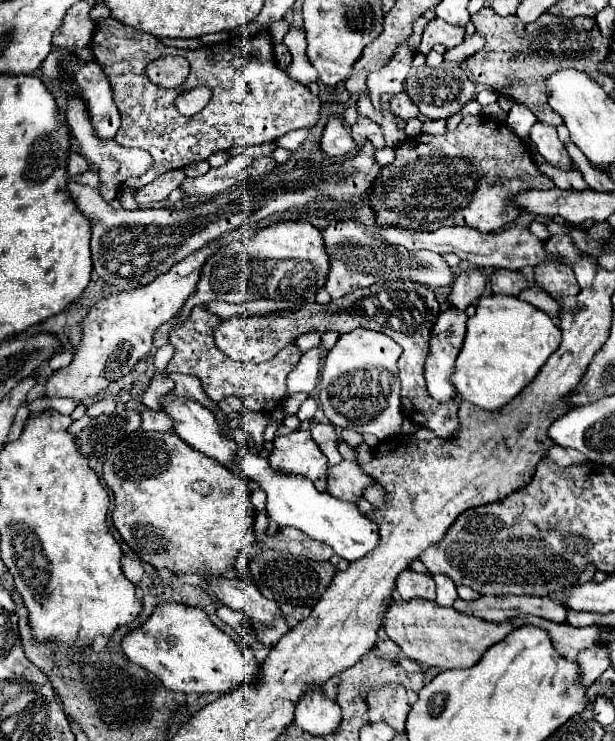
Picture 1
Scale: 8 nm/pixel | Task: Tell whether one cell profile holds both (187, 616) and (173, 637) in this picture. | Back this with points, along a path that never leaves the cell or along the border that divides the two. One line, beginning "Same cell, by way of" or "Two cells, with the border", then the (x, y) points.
Same cell, by way of (177, 640)

